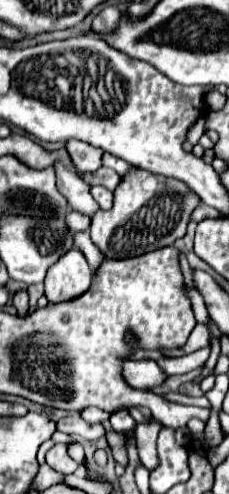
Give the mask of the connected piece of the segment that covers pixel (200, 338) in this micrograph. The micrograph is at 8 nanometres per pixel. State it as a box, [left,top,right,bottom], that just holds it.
[161,324,209,356]

